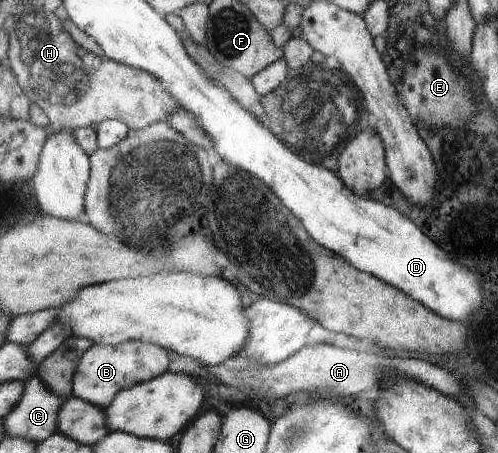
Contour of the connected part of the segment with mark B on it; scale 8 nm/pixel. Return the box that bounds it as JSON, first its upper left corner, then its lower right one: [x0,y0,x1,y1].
[74,340,171,409]

